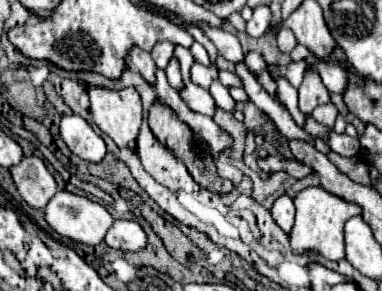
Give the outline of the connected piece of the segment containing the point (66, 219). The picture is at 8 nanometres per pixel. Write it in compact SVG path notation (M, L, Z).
M57 192L45 206L45 222L65 238L83 244L99 244L105 238L105 230L113 224L113 216L105 206L85 196Z

